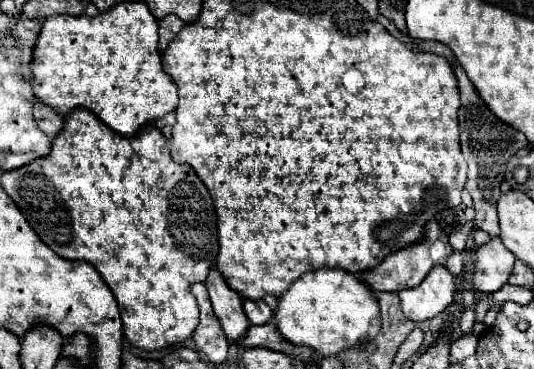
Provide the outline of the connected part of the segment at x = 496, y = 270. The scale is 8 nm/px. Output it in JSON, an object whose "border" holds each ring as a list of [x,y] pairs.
{"border":[[[499,236],[491,238],[487,244],[477,248],[477,268],[473,274],[477,292],[495,292],[499,290],[513,270],[515,256],[505,248]]]}

